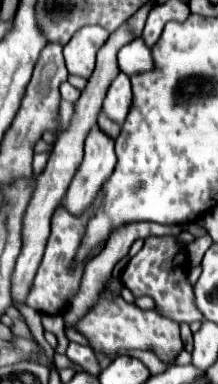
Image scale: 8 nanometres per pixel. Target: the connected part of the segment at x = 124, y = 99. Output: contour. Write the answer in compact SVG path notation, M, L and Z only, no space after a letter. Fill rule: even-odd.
M118 74L114 78L114 82L110 84L108 92L106 92L106 98L104 98L104 106L102 110L108 114L108 118L112 118L114 122L122 124L126 114L130 112L132 108L132 84L130 84L130 78L126 74Z

